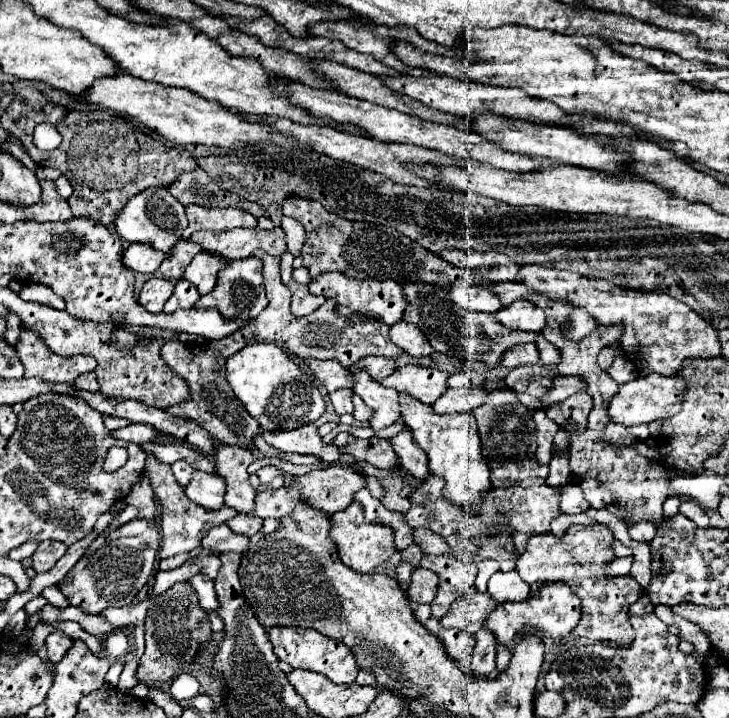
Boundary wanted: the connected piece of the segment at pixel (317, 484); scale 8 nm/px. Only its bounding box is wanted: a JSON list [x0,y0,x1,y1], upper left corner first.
[253,465,365,519]

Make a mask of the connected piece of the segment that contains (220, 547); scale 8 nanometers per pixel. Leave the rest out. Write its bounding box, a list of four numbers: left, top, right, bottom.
[201,525,249,553]

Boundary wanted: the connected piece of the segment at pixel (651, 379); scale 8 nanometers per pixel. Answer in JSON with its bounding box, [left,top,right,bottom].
[607,375,687,425]

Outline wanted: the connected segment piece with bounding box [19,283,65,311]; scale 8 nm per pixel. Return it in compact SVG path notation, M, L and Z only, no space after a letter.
M27 283L27 285L21 289L19 297L27 299L27 301L43 303L43 305L53 307L53 309L59 309L59 311L65 309L65 301L63 301L59 295L55 295L49 287L41 285L41 283Z

